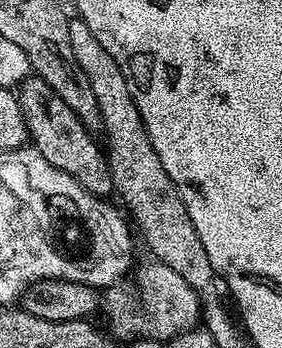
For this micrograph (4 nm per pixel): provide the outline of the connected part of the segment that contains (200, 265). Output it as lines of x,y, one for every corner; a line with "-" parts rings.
78,16
68,19
69,44
73,56
81,70
89,78
90,89
96,95
97,106
101,111
101,130
105,132
105,148
110,168
112,191
126,204
130,219
136,222
145,236
145,242
158,263
169,266
193,286
199,295
201,310
215,310
226,306
230,292
228,284
220,281
205,254
205,246
196,234
193,222
185,210
179,191
173,186
172,179
165,174
161,160
149,142
144,130
143,119
132,100
128,83
121,74
120,67
112,56
97,41
88,24

